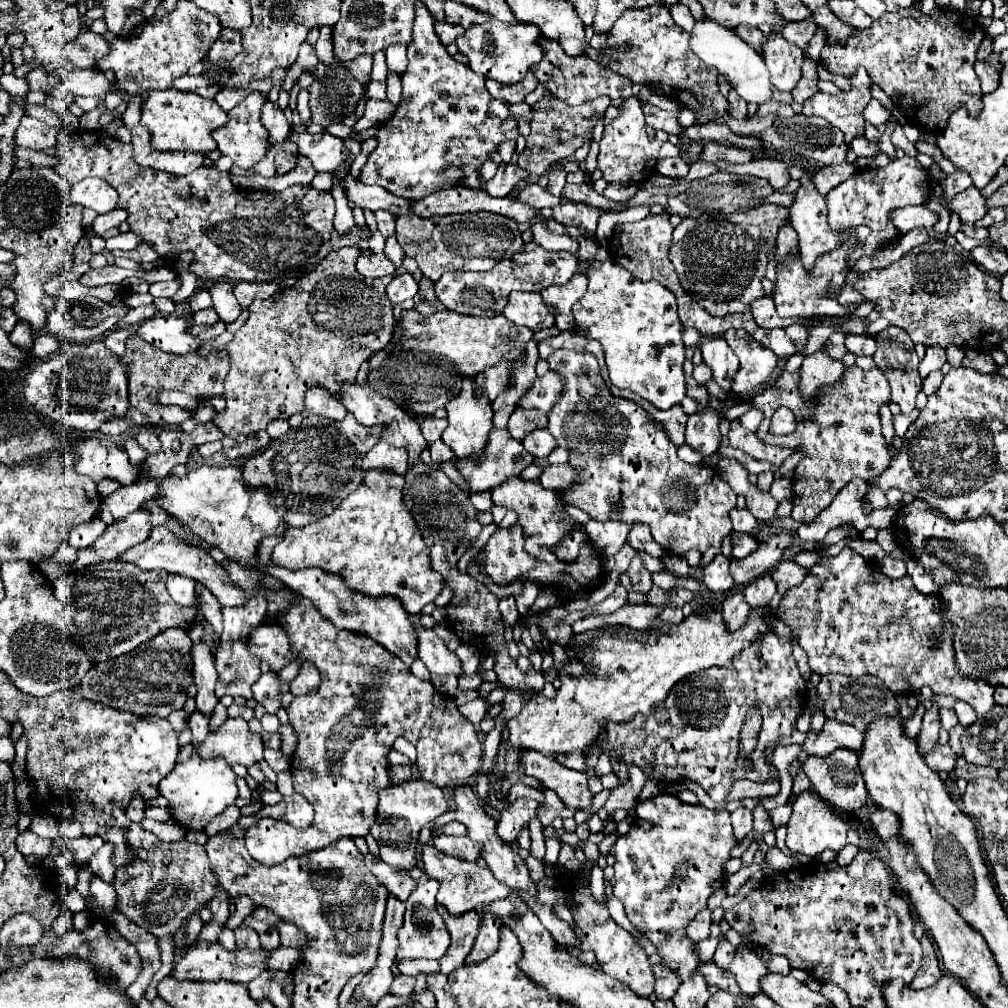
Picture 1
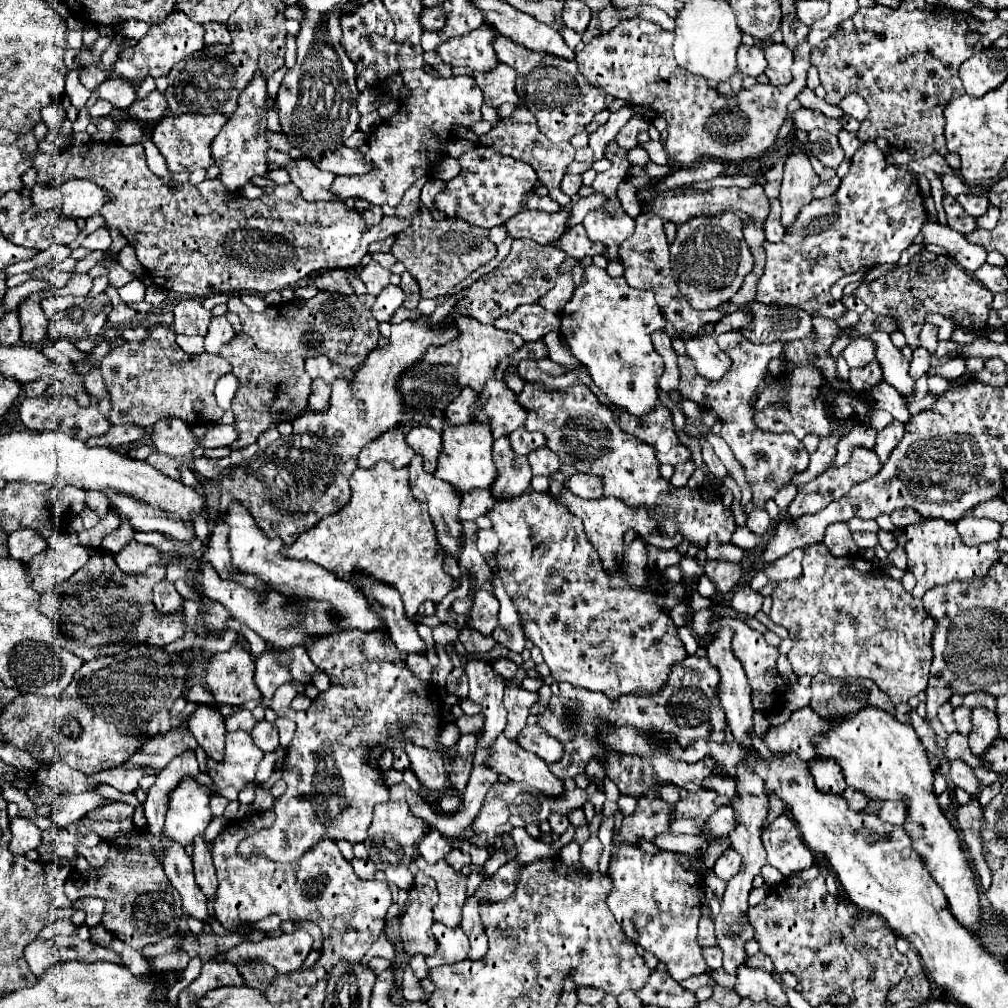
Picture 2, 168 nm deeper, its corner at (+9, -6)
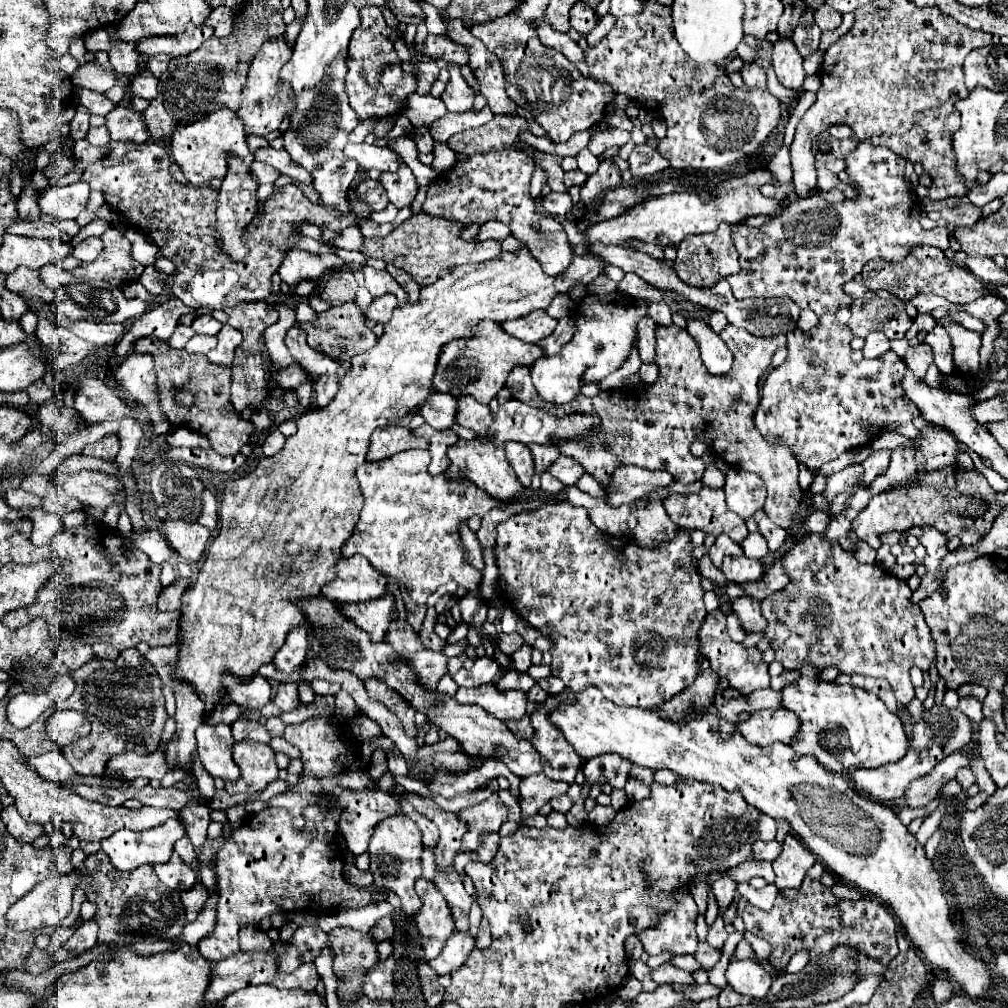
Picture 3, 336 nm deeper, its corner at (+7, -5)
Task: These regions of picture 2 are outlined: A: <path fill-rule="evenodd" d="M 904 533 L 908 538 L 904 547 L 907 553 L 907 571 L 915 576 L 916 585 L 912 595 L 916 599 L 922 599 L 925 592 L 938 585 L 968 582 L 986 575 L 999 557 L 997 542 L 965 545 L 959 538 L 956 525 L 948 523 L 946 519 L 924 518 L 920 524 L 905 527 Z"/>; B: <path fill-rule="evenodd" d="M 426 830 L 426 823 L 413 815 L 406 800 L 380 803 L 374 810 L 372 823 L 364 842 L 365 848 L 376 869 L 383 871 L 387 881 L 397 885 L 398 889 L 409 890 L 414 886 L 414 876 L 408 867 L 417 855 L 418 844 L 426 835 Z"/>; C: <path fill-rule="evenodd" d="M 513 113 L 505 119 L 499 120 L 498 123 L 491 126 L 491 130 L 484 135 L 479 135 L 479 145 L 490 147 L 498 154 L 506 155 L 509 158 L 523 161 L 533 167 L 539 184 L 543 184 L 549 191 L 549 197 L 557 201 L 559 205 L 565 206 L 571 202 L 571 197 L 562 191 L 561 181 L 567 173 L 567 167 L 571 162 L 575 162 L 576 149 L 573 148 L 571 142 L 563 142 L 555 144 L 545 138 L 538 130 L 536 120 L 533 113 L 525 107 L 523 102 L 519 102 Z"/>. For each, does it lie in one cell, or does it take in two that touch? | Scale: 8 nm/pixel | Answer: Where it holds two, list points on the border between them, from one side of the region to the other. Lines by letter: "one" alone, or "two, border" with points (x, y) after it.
A: one
B: one
C: one

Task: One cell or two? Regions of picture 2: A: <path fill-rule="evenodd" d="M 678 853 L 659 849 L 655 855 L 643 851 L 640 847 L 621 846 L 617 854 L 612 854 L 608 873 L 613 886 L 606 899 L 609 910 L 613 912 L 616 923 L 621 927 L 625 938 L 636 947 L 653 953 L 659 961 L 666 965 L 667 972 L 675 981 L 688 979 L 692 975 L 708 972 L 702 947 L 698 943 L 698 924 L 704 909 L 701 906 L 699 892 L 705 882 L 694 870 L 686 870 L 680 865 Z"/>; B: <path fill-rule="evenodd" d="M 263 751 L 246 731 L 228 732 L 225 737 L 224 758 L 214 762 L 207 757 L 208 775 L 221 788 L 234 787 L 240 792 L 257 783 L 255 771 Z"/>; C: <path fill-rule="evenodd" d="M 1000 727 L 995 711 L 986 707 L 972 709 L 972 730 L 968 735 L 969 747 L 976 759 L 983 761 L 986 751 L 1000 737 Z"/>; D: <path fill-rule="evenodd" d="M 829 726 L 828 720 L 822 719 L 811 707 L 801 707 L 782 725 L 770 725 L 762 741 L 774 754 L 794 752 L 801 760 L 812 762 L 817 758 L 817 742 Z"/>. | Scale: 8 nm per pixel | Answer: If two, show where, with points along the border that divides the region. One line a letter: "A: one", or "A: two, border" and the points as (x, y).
A: one
B: one
C: one
D: one

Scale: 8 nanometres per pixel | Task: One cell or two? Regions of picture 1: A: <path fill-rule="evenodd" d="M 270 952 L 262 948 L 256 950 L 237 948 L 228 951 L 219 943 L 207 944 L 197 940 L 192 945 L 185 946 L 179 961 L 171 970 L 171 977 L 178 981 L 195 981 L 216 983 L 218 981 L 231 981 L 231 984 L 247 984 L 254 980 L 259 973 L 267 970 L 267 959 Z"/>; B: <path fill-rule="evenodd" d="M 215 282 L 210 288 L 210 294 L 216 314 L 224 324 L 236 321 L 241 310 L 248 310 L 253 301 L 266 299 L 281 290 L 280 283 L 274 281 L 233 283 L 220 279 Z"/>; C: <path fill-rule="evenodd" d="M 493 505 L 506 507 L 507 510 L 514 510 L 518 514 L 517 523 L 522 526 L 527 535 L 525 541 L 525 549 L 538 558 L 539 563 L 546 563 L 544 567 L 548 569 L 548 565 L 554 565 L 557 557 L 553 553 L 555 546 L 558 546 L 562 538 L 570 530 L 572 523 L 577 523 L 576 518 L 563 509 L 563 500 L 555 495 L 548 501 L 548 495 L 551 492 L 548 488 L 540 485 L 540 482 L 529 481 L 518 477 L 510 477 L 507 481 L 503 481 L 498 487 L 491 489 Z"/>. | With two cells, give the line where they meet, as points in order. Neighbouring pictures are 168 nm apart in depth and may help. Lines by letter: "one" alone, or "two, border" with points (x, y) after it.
A: one
B: two, border (235, 283), (232, 291), (241, 309)
C: one

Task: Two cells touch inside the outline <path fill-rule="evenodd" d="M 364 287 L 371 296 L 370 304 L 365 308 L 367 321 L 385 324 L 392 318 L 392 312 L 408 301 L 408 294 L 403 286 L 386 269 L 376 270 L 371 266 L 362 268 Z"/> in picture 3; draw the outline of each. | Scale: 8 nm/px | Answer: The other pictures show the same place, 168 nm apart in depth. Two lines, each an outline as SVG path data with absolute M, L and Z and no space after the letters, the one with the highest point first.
M371 266L362 268L364 276L364 287L370 293L371 299L379 298L382 294L390 293L400 301L400 305L404 305L408 301L408 294L403 286L389 274L386 269L376 270Z
M386 293L379 298L371 299L369 306L365 308L367 321L373 320L375 323L385 324L392 318L392 312L400 306L400 301L394 294Z

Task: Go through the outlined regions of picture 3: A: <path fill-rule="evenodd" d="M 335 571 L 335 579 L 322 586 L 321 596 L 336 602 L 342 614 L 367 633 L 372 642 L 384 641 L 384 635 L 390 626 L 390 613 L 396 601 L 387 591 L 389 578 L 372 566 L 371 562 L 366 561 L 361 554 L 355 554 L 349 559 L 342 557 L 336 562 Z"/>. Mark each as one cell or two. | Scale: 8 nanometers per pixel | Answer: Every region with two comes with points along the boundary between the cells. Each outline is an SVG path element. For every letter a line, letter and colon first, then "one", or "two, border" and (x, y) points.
A: two, border (388, 593), (384, 593), (366, 602), (337, 603)

